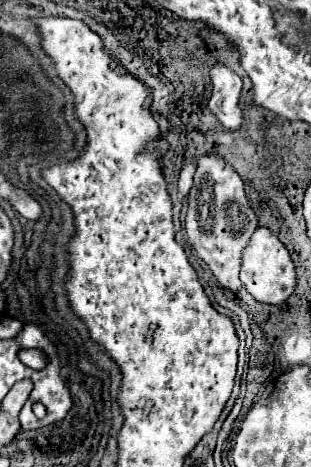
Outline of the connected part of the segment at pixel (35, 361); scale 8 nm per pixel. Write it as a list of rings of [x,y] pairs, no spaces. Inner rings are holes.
[[[38,348],[36,350],[20,350],[20,356],[22,356],[22,362],[28,364],[30,368],[40,368],[42,370],[42,366],[48,364],[48,356]]]

